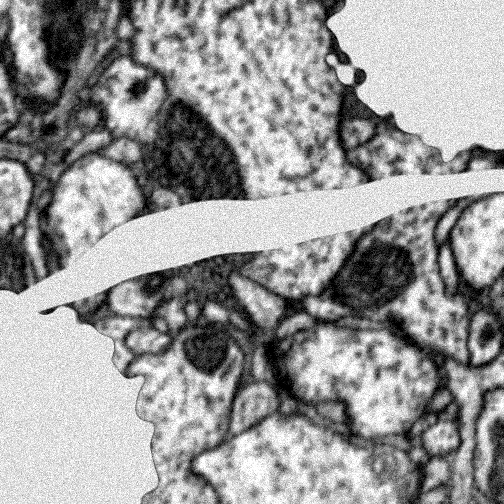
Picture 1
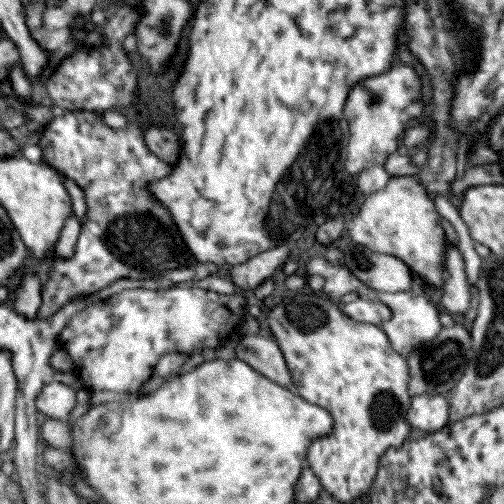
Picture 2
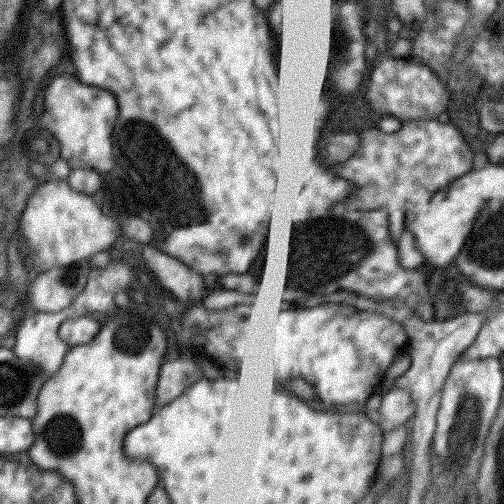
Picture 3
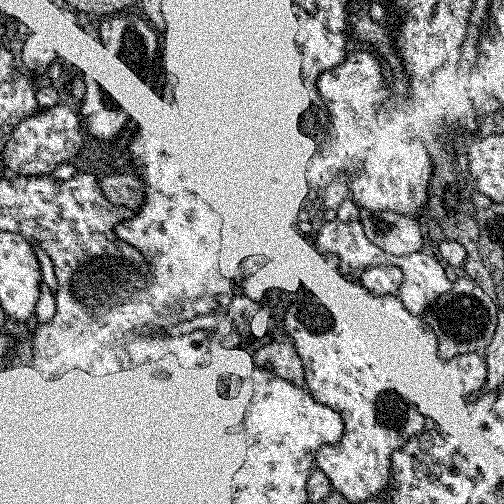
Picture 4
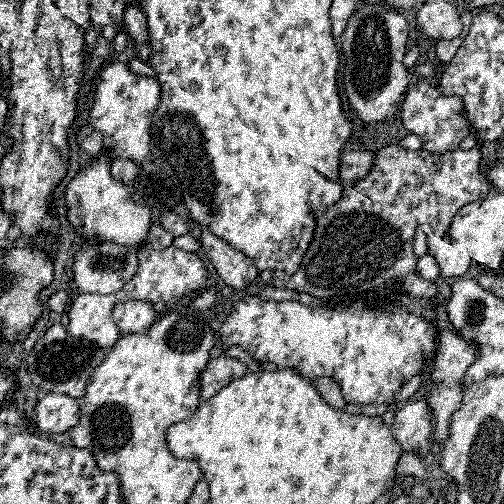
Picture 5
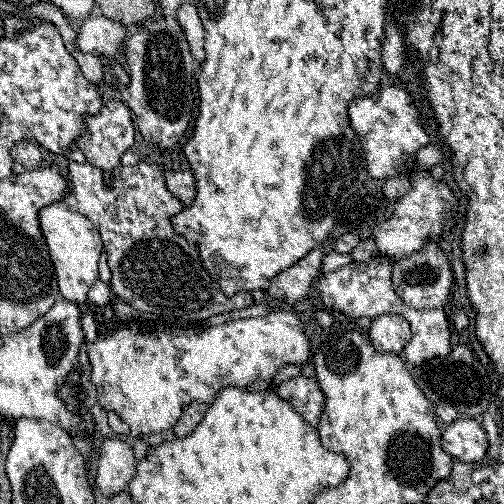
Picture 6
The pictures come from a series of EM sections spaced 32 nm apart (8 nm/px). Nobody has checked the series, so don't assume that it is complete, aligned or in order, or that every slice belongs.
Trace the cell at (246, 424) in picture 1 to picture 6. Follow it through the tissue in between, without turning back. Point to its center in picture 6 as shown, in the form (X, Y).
(305, 395)

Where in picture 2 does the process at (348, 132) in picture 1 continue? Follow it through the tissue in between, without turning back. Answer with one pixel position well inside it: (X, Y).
(167, 145)

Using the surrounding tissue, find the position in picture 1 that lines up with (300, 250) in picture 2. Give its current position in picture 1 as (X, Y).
(213, 275)

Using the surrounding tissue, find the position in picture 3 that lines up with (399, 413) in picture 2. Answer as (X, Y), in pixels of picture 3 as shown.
(44, 436)

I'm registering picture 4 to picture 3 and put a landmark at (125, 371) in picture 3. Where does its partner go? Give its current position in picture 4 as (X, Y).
(328, 347)

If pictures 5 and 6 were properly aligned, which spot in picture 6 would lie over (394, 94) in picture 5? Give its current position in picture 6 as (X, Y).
(142, 113)

